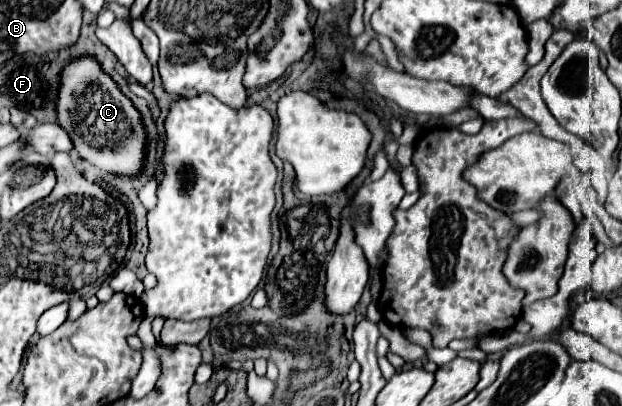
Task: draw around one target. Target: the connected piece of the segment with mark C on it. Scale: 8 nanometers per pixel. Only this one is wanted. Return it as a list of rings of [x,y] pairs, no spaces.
[[[81,57],[65,67],[57,111],[57,123],[69,131],[75,143],[75,151],[79,151],[83,159],[89,159],[105,173],[135,175],[141,171],[145,155],[145,131],[141,127],[139,111],[117,89],[115,81],[101,71],[95,59]]]

